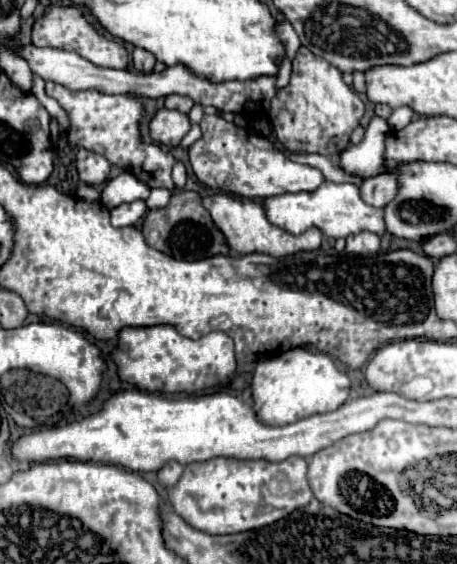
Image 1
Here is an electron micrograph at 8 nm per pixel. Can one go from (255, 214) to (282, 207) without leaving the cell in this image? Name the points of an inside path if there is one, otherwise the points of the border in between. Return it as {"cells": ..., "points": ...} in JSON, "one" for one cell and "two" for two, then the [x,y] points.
{"cells":"two","points":[[262,201],[269,221],[281,226],[285,231],[292,234],[301,234],[313,226],[318,227],[324,233],[325,238]]}

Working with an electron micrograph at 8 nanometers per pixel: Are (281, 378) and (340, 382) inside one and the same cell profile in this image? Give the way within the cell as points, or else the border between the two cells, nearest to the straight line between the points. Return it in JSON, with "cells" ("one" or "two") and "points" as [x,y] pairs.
{"cells":"one","points":[[332,380]]}

